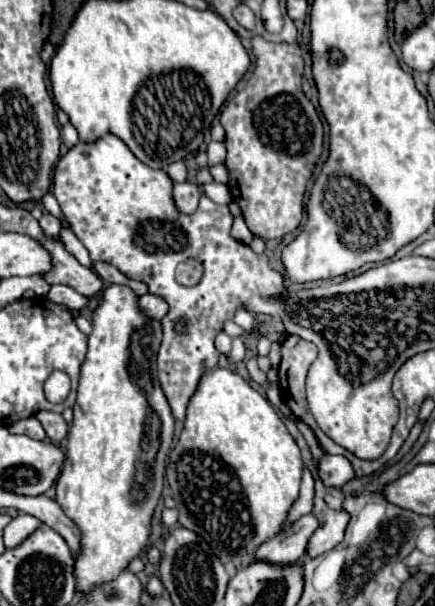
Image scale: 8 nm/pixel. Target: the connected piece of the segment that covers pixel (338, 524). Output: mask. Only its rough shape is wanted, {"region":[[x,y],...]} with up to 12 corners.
{"region":[[318,493],[320,527],[308,543],[312,557],[334,549],[350,523],[348,511],[330,509]]}

